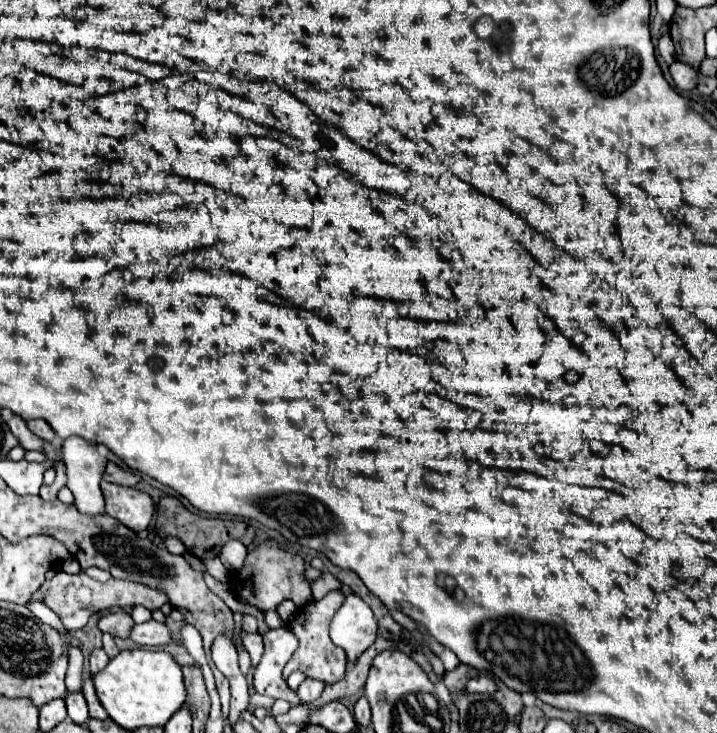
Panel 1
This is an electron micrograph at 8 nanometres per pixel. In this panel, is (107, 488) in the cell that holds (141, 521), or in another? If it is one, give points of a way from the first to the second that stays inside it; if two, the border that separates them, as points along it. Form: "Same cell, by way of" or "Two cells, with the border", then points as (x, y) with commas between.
Same cell, by way of (137, 515)

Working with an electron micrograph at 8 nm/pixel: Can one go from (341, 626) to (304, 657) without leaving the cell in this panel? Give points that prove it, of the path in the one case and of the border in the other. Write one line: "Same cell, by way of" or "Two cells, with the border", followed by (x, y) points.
Two cells, with the border (347, 596), (345, 603), (334, 615), (334, 620), (330, 625), (330, 637), (338, 647), (342, 647), (346, 651), (350, 663)

